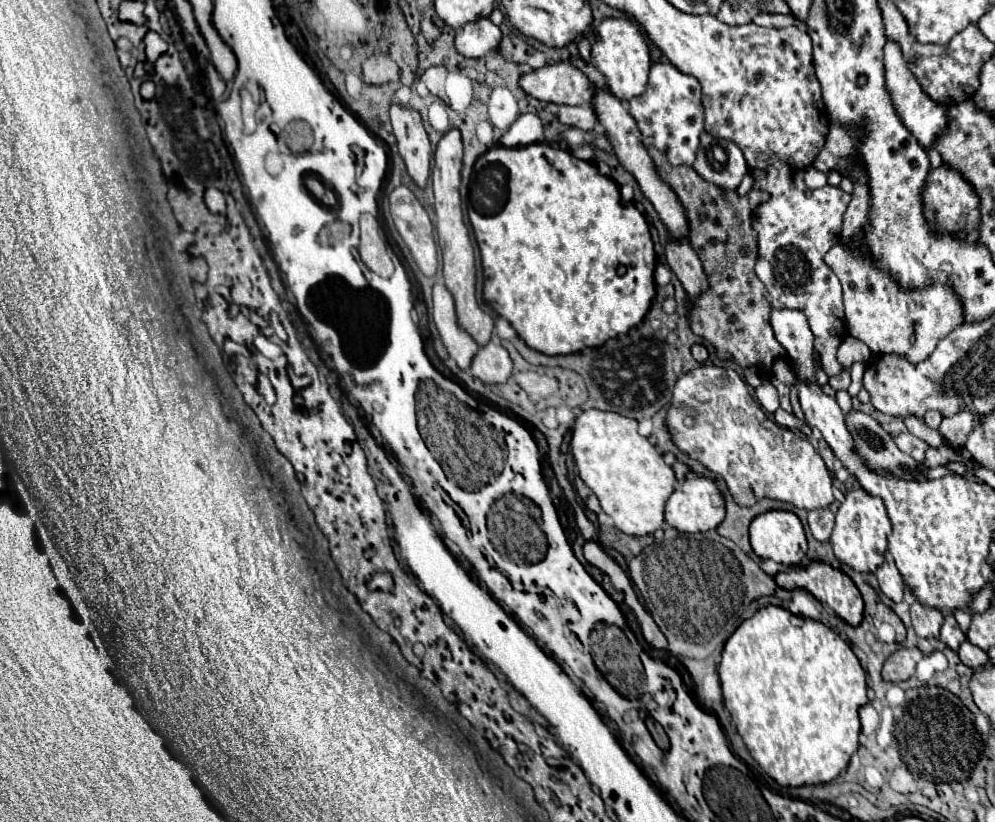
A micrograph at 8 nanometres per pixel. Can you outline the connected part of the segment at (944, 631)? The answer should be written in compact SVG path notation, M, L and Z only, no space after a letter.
M945 615L945 621L943 621L943 625L941 625L941 635L939 635L939 639L941 639L949 649L953 649L953 651L957 651L959 645L965 641L965 635L963 635L963 631L961 631L961 627L959 627L959 623L955 621L953 615Z

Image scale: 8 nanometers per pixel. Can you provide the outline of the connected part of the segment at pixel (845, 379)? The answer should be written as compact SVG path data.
M843 369L841 375L829 377L829 385L831 385L831 389L835 389L835 391L839 391L839 389L847 389L849 383L851 383L851 379L849 379L849 371L847 371L847 369Z

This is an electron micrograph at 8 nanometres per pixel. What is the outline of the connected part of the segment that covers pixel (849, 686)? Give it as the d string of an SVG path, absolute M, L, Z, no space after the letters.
M769 605L743 621L727 639L719 663L725 707L729 709L739 735L751 757L779 785L801 787L829 783L847 767L859 747L859 709L867 699L867 673L861 667L851 645L843 641L829 625L793 615L787 609Z

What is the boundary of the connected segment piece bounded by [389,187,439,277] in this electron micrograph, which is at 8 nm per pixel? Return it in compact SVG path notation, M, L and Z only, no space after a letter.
M397 187L389 195L391 215L397 231L407 243L417 267L423 275L433 277L439 265L437 245L433 239L433 225L425 207L419 203L415 193L407 187Z

